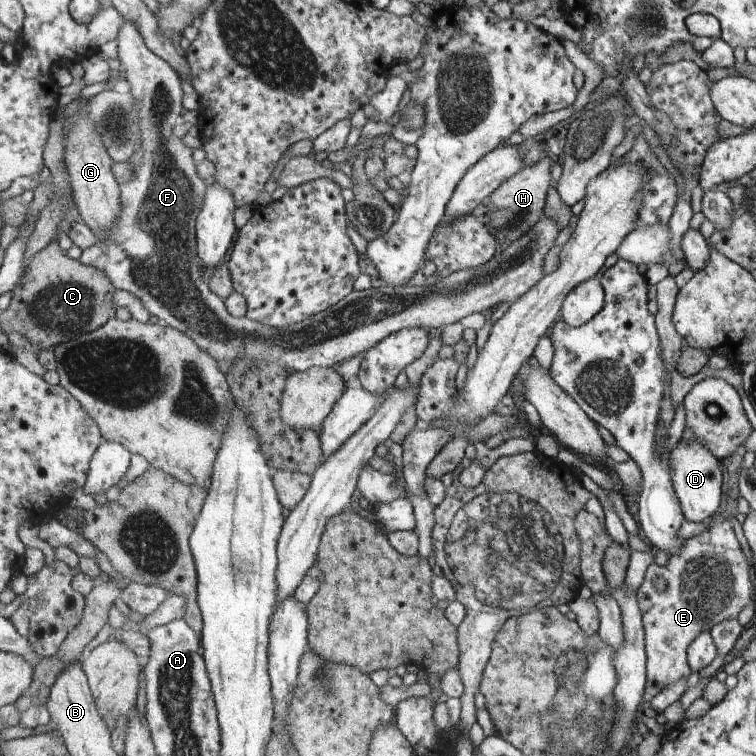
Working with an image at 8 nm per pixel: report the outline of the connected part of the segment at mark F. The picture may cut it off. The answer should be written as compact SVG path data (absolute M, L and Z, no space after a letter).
M131 22L124 23L117 42L118 60L125 68L125 80L130 83L130 90L137 99L134 113L137 113L140 118L142 147L127 162L131 163L134 168L134 178L120 185L124 204L123 212L118 226L111 235L108 235L108 240L105 242L105 246L108 246L108 249L105 249L105 255L109 257L105 272L118 289L136 294L152 315L159 318L161 322L192 336L202 349L208 350L209 354L214 355L217 360L221 362L229 360L232 364L241 359L246 359L247 362L275 362L293 373L306 371L313 367L331 368L361 352L367 352L397 331L413 327L442 329L458 323L459 320L463 320L465 316L474 312L494 310L493 307L501 306L501 302L507 301L513 304L538 282L541 282L546 275L545 259L548 252L554 245L557 245L561 230L555 220L543 216L529 233L512 242L507 249L495 254L489 262L479 268L466 268L457 274L440 277L441 282L437 282L437 285L427 285L422 288L407 285L384 289L371 288L365 292L355 290L329 310L285 328L270 327L248 316L232 315L228 311L225 300L216 295L210 289L209 283L202 278L204 267L198 253L196 222L204 205L209 181L199 176L198 163L195 162L193 149L187 148L183 140L177 139L173 134L179 122L179 116L185 111L181 106L183 88L181 88L180 74L172 64L156 56L145 46L145 39L141 37L139 30Z

